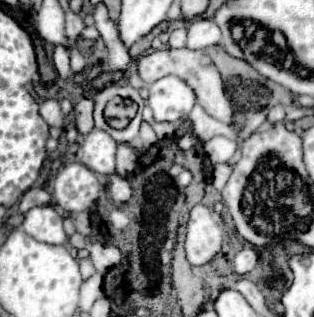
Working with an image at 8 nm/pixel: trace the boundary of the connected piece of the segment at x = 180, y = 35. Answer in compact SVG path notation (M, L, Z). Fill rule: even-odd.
M181 27L181 29L171 31L171 37L169 37L169 43L167 43L167 45L169 45L171 49L179 49L179 47L185 45L185 39L187 39L187 29Z

